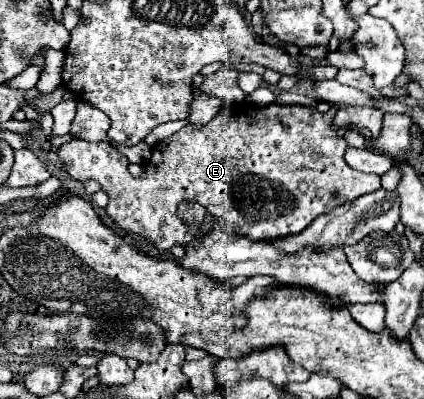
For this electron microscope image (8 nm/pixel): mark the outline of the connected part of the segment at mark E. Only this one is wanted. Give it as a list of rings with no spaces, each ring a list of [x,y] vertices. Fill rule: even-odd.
[[[277,102],[269,106],[245,106],[233,114],[221,114],[214,117],[203,128],[185,126],[173,136],[165,138],[153,148],[149,162],[145,164],[143,178],[133,178],[127,170],[127,158],[109,146],[109,142],[85,142],[71,140],[57,148],[57,156],[63,162],[63,168],[79,182],[95,180],[109,194],[107,214],[123,228],[127,234],[139,234],[149,238],[161,250],[169,250],[173,244],[189,244],[191,232],[183,226],[183,220],[177,216],[177,204],[183,198],[195,200],[207,208],[209,214],[221,218],[221,230],[237,232],[249,236],[251,240],[267,238],[285,238],[305,230],[317,216],[331,212],[333,208],[353,202],[357,196],[375,192],[381,188],[379,176],[359,172],[345,164],[345,148],[349,146],[339,130],[333,126],[335,108],[321,114],[315,108],[305,106],[279,106]],[[279,192],[287,194],[287,202],[279,200]]]

